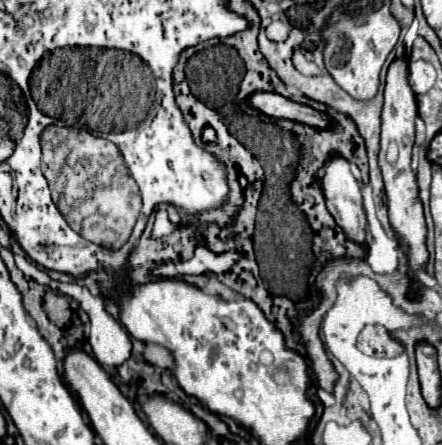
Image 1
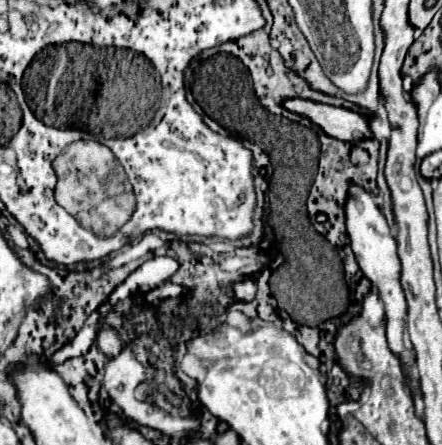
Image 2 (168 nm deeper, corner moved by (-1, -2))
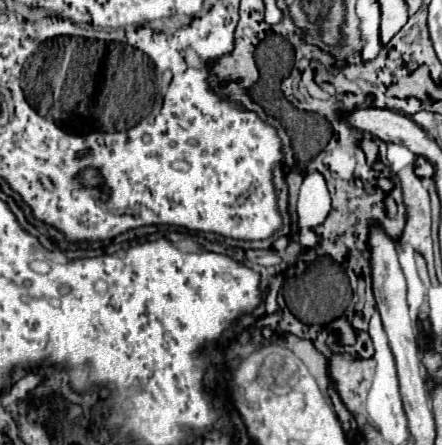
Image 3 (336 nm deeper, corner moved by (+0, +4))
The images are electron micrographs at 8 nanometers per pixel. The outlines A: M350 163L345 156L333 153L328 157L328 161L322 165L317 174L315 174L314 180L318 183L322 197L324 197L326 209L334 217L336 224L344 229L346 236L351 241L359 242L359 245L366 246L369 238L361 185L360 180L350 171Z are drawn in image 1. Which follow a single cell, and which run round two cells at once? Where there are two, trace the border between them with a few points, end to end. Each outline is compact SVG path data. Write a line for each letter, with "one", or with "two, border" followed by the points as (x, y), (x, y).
A: one

